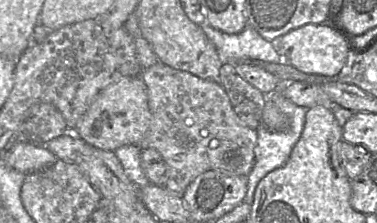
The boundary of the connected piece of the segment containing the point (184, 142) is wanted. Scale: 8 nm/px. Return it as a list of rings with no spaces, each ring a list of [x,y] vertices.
[[[160,61],[144,69],[140,77],[147,87],[151,122],[138,146],[141,150],[154,148],[162,155],[166,164],[165,182],[159,187],[182,195],[197,176],[208,170],[217,170],[229,175],[249,175],[254,166],[257,130],[239,121],[221,84],[172,68]]]

